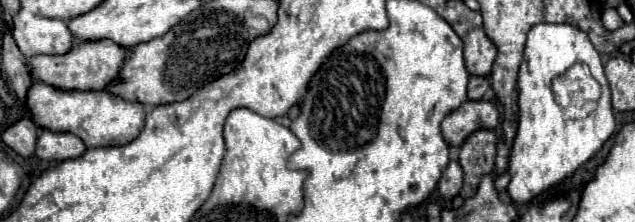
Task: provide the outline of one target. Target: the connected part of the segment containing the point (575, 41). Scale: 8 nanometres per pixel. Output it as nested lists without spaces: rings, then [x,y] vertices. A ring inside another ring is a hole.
[[[536,24],[528,32],[524,62],[518,72],[518,110],[520,124],[510,154],[510,186],[508,194],[514,204],[526,204],[546,188],[562,182],[590,160],[612,136],[616,122],[610,106],[610,88],[604,78],[602,58],[588,34],[574,24]],[[576,62],[588,64],[592,76],[602,86],[598,102],[582,106],[560,106],[552,92],[552,80],[570,70]]]

